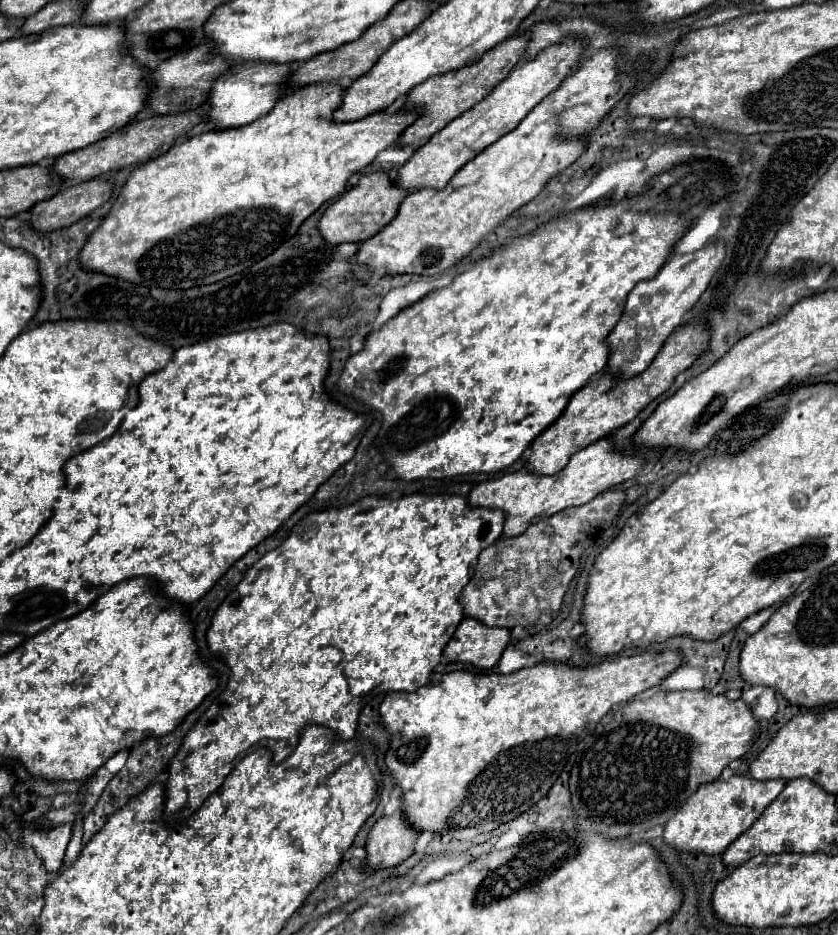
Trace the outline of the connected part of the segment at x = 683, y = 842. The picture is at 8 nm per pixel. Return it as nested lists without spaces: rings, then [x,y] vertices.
[[[734,774],[728,780],[714,780],[702,784],[682,808],[668,820],[664,828],[664,842],[682,852],[722,854],[742,832],[746,832],[764,808],[784,790],[786,780],[754,780],[744,774]]]

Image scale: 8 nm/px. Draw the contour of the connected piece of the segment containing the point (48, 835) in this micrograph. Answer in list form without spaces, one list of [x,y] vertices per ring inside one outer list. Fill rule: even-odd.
[[[60,824],[52,830],[40,830],[40,832],[26,832],[22,834],[20,842],[36,846],[38,856],[42,858],[46,870],[58,872],[62,866],[62,858],[66,852],[66,846],[72,838],[72,826],[70,824]]]

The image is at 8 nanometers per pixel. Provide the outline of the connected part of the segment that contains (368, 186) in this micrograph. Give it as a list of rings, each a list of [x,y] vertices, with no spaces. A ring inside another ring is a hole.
[[[378,170],[364,174],[354,188],[350,188],[334,204],[330,204],[320,220],[320,232],[324,234],[324,240],[334,246],[342,242],[364,242],[370,236],[378,234],[396,216],[398,206],[406,196],[406,190],[398,190],[388,172]]]

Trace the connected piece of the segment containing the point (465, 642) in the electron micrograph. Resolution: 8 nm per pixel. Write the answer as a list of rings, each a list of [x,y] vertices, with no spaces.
[[[464,618],[444,648],[444,656],[450,662],[470,662],[476,668],[490,670],[498,664],[508,642],[508,628],[488,628],[476,618]]]

